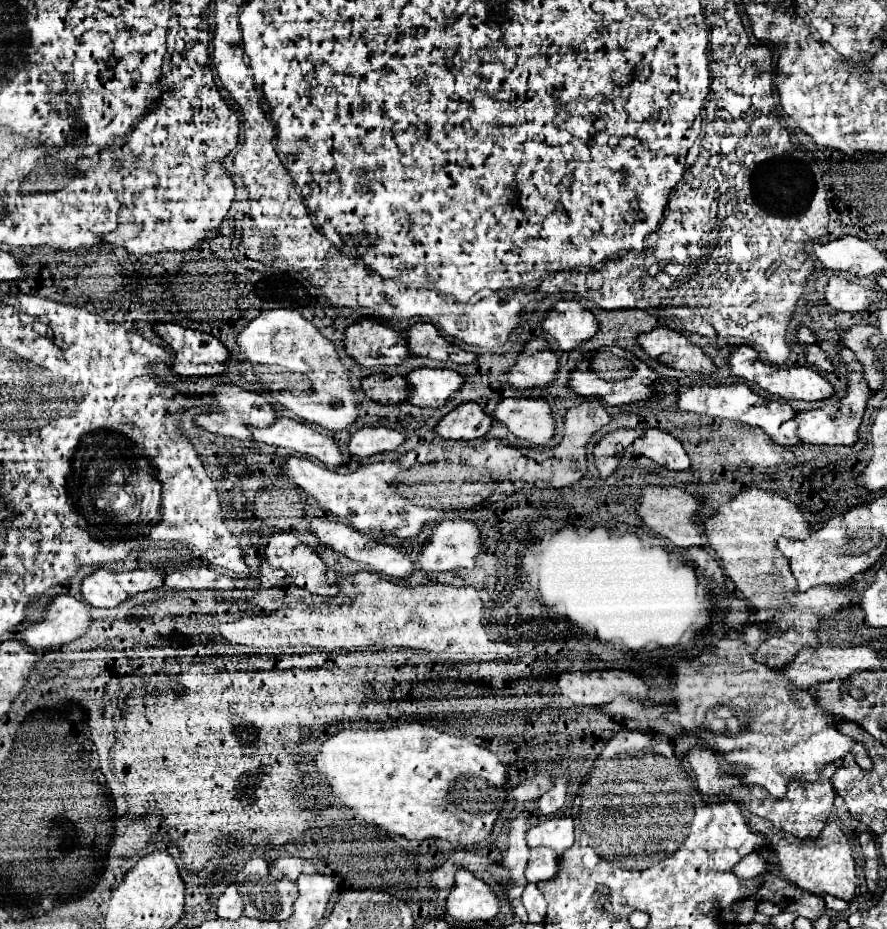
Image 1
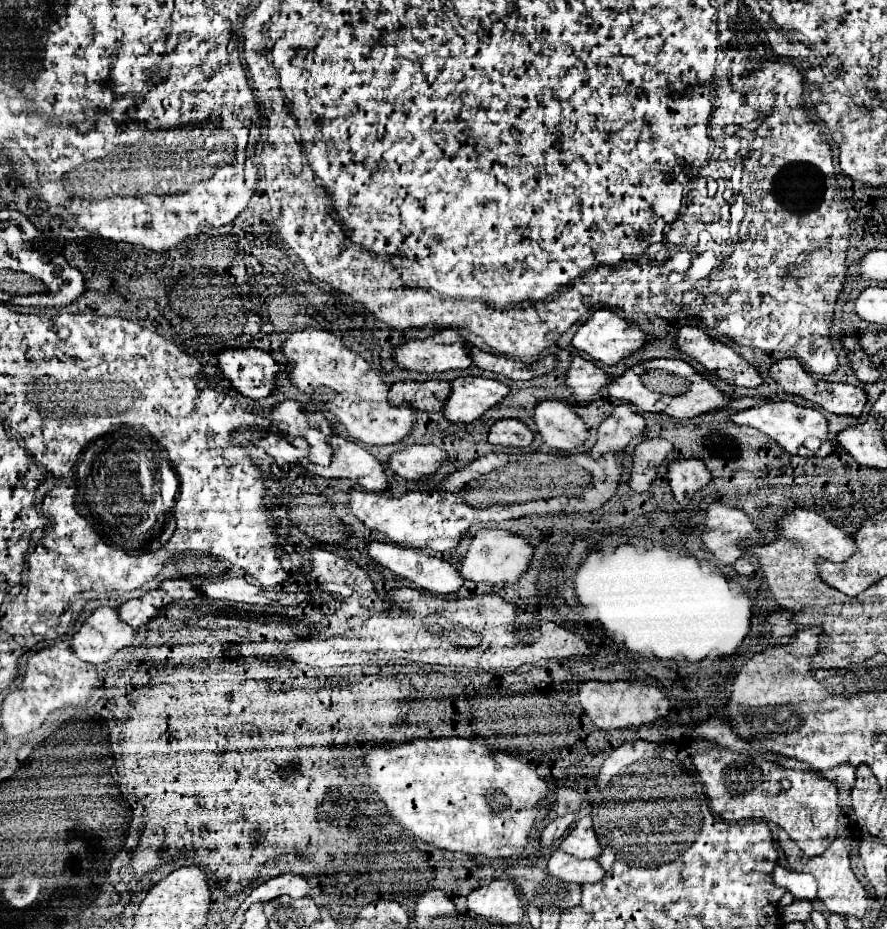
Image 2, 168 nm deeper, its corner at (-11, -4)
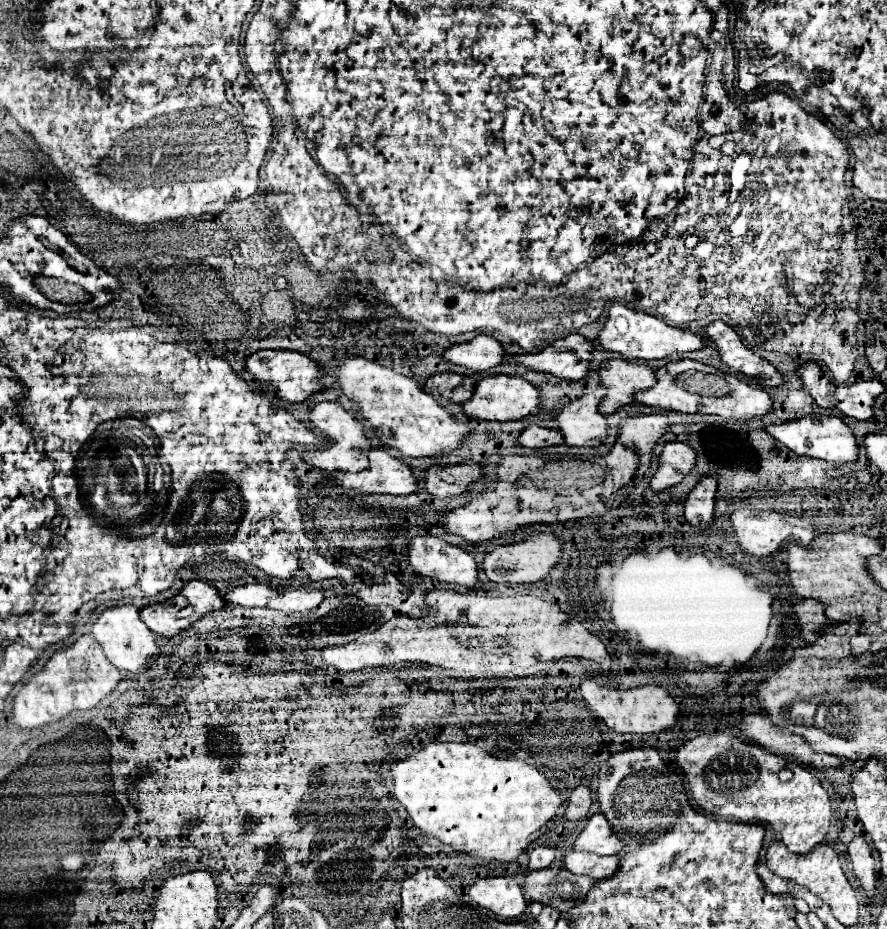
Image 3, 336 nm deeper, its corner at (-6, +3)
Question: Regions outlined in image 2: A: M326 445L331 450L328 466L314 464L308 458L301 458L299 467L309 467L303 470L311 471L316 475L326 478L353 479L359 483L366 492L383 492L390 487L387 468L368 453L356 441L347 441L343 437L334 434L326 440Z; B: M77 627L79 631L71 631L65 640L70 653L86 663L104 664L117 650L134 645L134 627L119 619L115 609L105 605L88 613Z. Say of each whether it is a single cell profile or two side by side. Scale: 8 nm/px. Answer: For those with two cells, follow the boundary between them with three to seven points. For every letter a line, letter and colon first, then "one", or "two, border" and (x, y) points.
A: one
B: one

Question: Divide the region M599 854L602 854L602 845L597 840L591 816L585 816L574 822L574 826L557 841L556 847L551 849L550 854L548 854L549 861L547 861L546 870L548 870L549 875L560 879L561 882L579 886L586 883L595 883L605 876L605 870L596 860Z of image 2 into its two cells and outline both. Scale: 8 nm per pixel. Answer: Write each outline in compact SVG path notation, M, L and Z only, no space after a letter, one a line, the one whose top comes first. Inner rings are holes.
M591 816L582 817L557 841L556 847L578 859L593 859L602 854L602 845L597 840Z
M555 847L548 854L548 859L546 870L549 875L560 879L561 882L580 886L581 884L595 883L605 876L605 870L596 858L578 859Z

